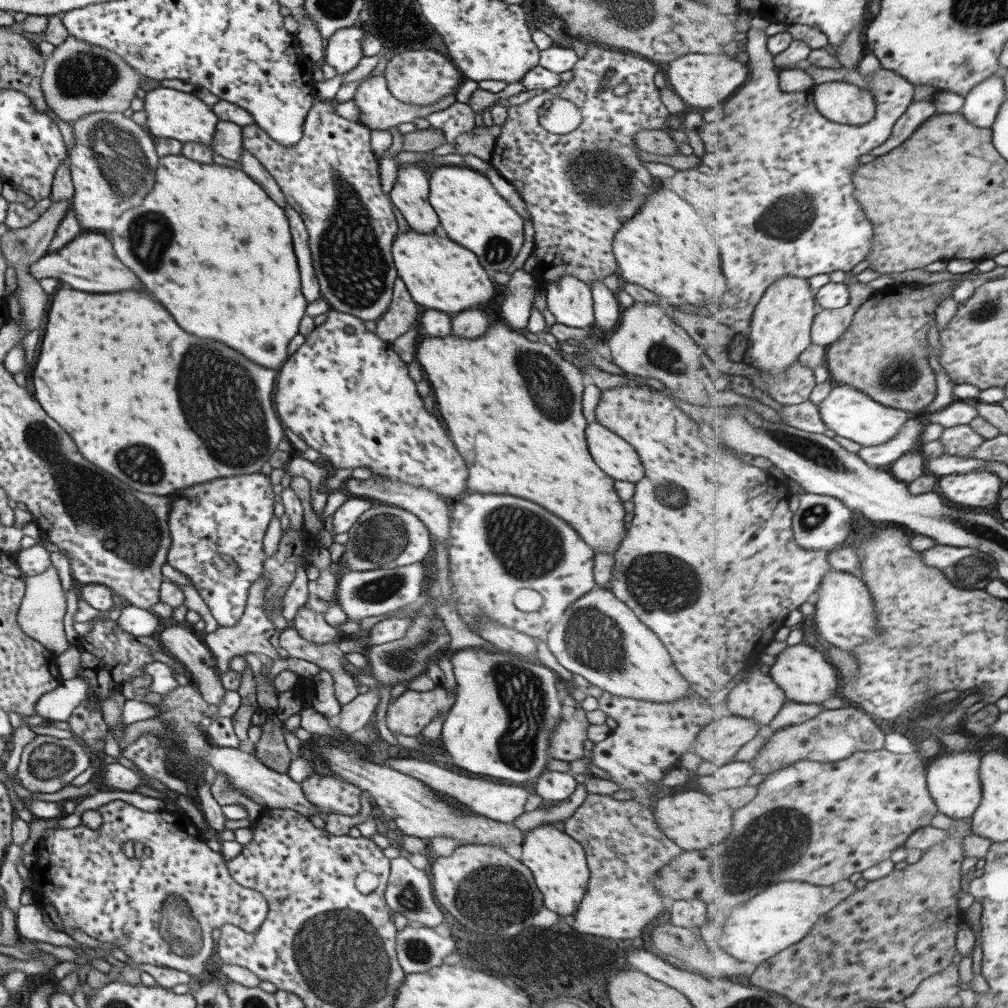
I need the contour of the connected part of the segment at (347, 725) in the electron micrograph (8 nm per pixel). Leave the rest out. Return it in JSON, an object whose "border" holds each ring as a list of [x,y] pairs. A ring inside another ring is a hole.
{"border":[[[368,688],[365,693],[357,693],[351,702],[340,705],[337,728],[345,736],[361,730],[374,715],[377,702],[379,702],[379,693],[375,689]]]}

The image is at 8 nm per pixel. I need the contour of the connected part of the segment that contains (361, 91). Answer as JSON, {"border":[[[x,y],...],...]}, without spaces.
{"border":[[[379,73],[375,77],[362,80],[351,101],[361,111],[356,123],[366,126],[369,130],[388,130],[401,122],[412,122],[416,118],[444,110],[455,102],[455,98],[453,95],[443,97],[429,107],[407,105],[391,96],[383,73]]]}

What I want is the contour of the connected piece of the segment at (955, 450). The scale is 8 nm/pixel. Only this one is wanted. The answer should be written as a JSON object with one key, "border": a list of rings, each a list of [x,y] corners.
{"border":[[[969,424],[946,428],[939,439],[945,445],[947,453],[963,457],[973,457],[986,442],[986,438]]]}

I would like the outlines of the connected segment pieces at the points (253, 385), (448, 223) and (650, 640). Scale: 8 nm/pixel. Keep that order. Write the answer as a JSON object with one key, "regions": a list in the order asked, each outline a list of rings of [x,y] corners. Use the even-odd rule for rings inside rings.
{"regions":[[[[61,286],[53,293],[51,306],[47,310],[47,322],[41,338],[39,356],[35,362],[35,368],[31,372],[31,384],[33,384],[33,396],[41,405],[41,408],[71,436],[79,454],[95,464],[97,468],[109,472],[117,480],[125,482],[127,486],[157,496],[167,496],[169,492],[177,488],[187,488],[203,481],[251,474],[259,471],[263,462],[275,450],[279,441],[284,438],[282,424],[271,406],[271,390],[274,389],[275,370],[261,368],[241,356],[239,352],[225,348],[221,342],[205,340],[191,336],[183,332],[173,318],[163,310],[161,304],[153,302],[143,292],[107,292],[107,294],[87,294],[77,290],[61,290]]],[[[440,166],[428,179],[428,202],[439,216],[447,238],[471,250],[483,270],[505,272],[523,242],[520,214],[493,188],[491,181],[467,166]]],[[[606,587],[595,588],[568,604],[551,626],[545,644],[557,663],[565,670],[579,674],[589,684],[618,697],[668,703],[677,698],[686,697],[690,690],[690,684],[682,676],[679,676],[679,672],[675,672],[675,668],[669,660],[669,654],[665,652],[665,648],[661,646],[657,636],[645,624],[635,620],[633,611],[622,600],[613,596]]]]}

